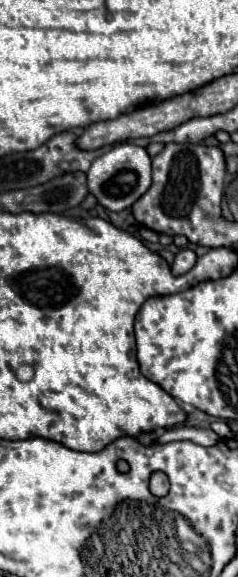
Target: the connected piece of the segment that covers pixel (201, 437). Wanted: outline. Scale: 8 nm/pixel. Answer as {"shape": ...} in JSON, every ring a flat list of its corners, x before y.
{"shape":[[183,425,164,431,164,433,158,437,156,444,165,444,181,440,189,440,201,446,209,447,217,444,221,438,210,429]]}

